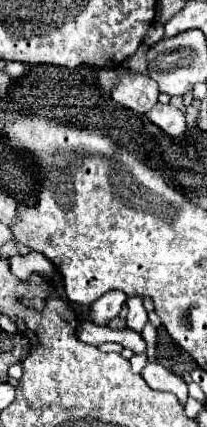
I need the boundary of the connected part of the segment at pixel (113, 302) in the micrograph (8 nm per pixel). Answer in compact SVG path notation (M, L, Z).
M112 290L108 294L104 294L102 298L98 298L92 306L90 306L90 318L96 326L106 326L110 320L114 320L120 314L122 304L126 302L126 296L118 290Z

